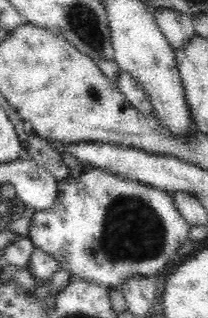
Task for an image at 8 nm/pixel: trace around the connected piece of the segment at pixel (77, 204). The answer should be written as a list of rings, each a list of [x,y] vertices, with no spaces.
[[[93,167],[88,168],[86,172],[78,177],[70,176],[67,179],[59,180],[58,186],[59,189],[56,202],[49,209],[36,211],[31,218],[28,234],[31,244],[33,244],[35,248],[42,249],[44,252],[54,256],[54,259],[58,261],[60,270],[69,271],[72,276],[82,278],[87,282],[95,283],[98,286],[102,286],[103,289],[109,291],[112,289],[122,290],[127,284],[127,281],[134,277],[155,278],[158,274],[162,274],[162,270],[166,270],[166,266],[170,264],[172,256],[176,256],[178,248],[188,240],[190,226],[188,226],[186,219],[184,219],[184,217],[176,210],[172,194],[160,188],[156,188],[154,185],[140,183],[140,181],[132,181],[132,179],[122,179],[120,175],[110,173],[110,171],[104,171],[104,169],[98,169],[98,167]]]

